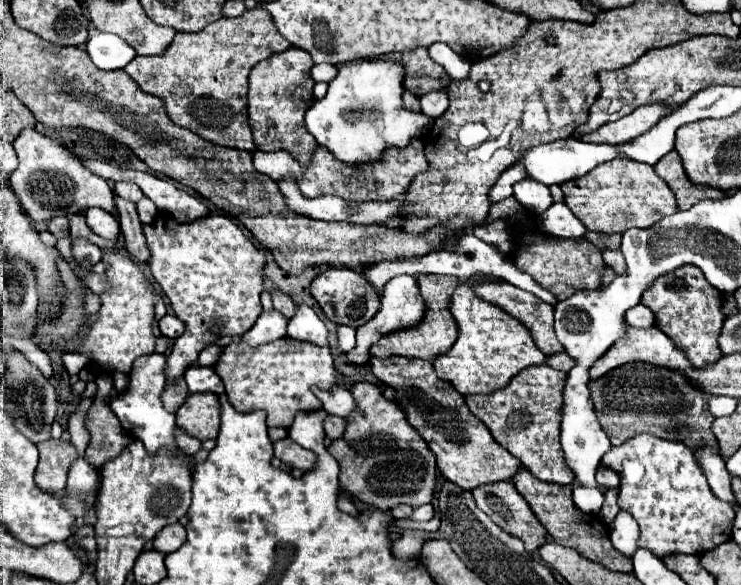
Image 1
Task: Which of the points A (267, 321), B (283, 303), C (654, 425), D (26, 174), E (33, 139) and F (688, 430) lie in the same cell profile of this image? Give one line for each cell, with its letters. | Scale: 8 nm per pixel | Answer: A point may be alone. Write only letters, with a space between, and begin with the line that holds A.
A
B
C F
D E

